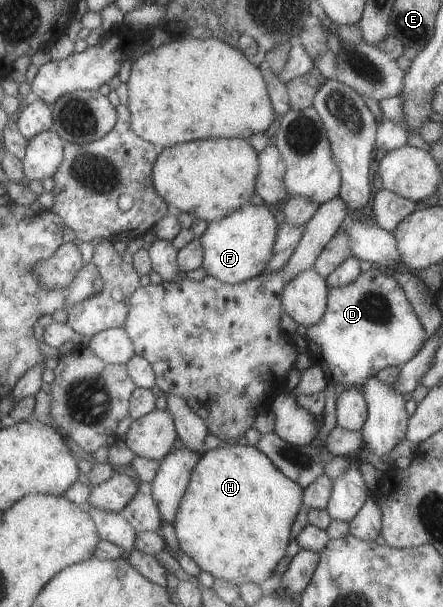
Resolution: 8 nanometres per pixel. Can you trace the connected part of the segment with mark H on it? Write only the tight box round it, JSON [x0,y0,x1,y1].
[174,442,302,586]

